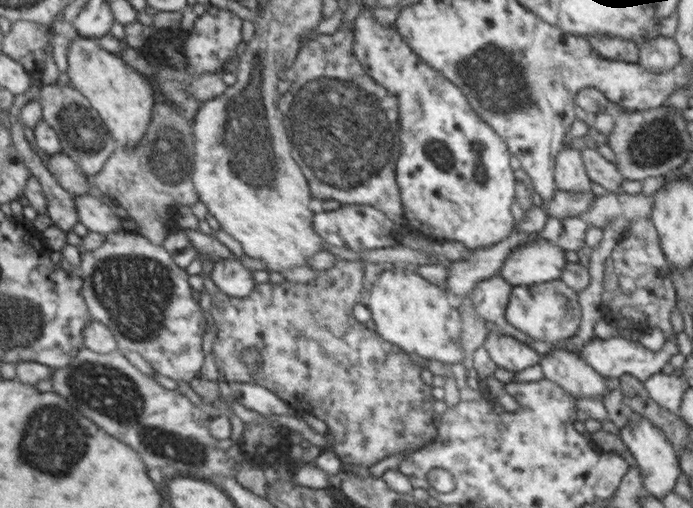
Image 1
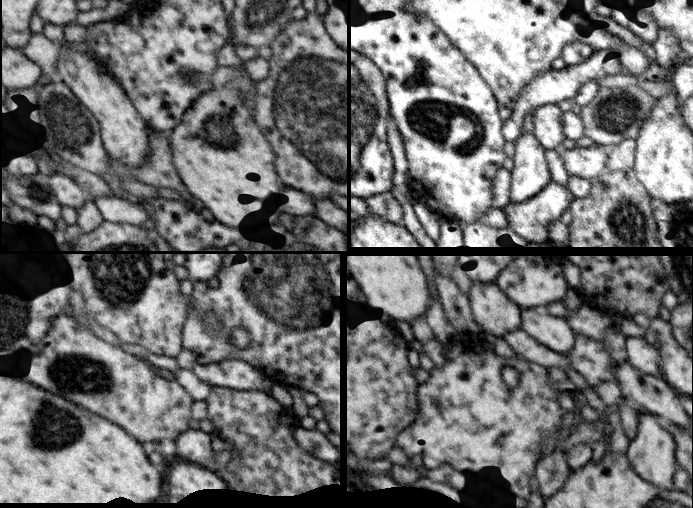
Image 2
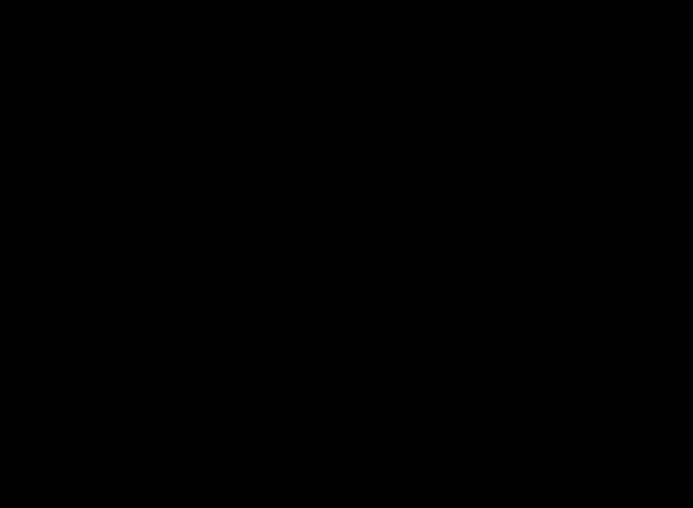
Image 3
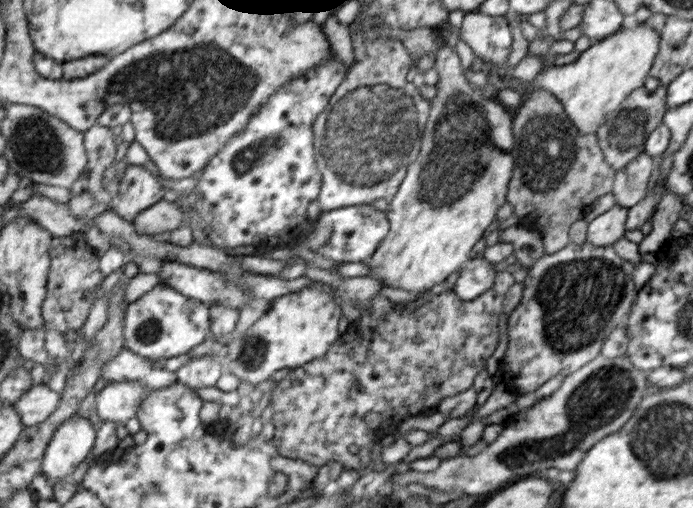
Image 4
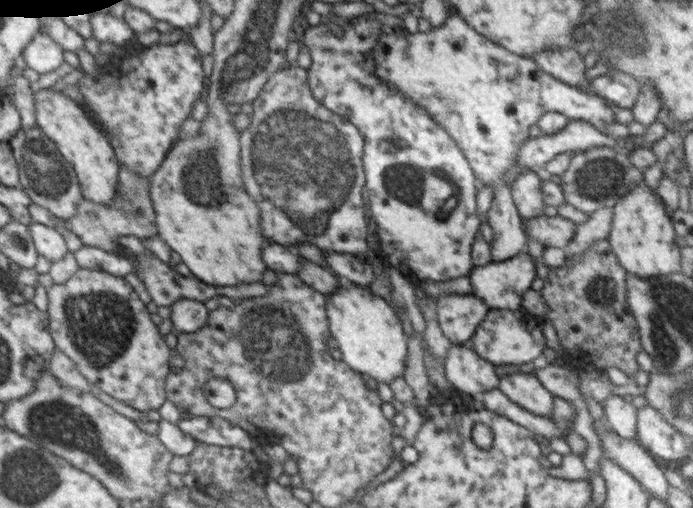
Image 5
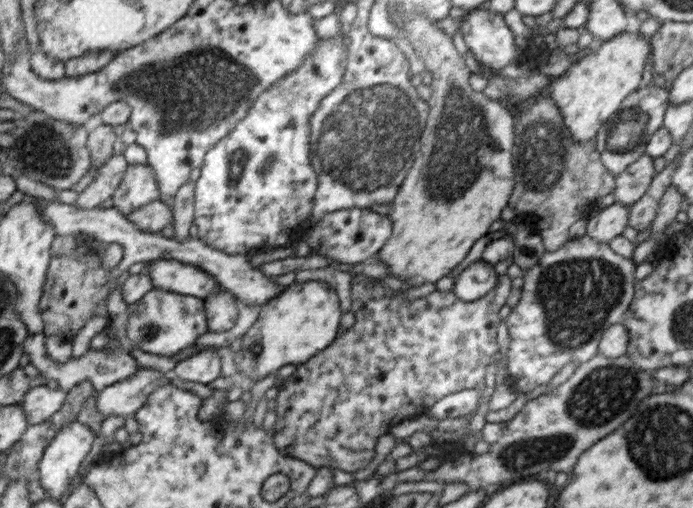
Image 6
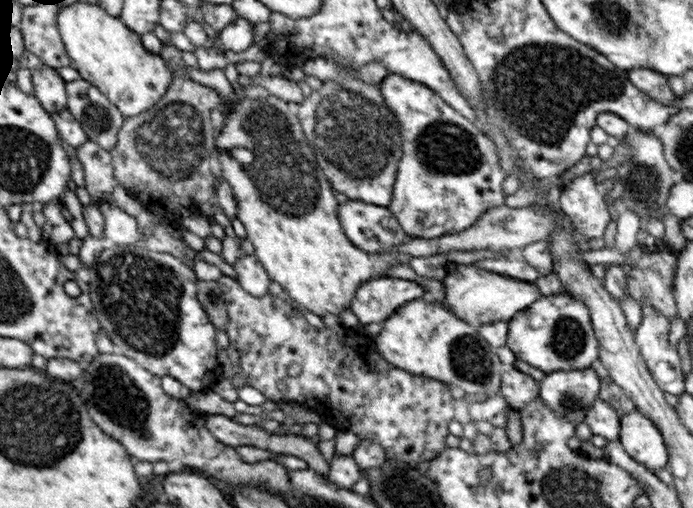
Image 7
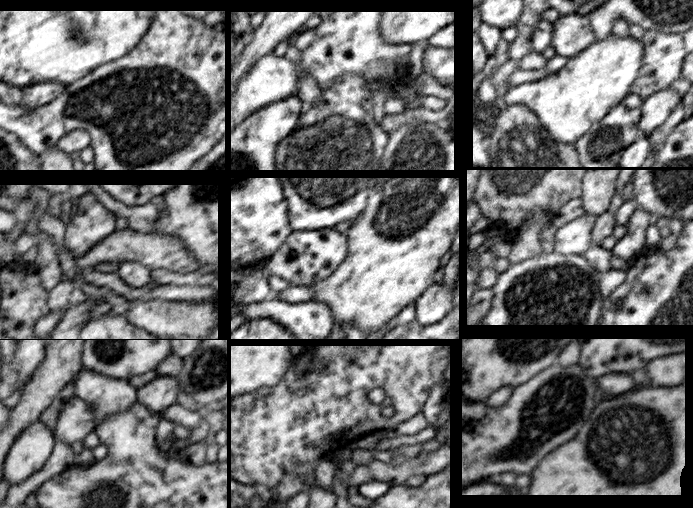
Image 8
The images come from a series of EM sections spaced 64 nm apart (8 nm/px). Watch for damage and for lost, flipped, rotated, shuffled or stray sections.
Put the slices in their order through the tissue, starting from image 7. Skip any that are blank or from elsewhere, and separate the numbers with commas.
7, 8, 4, 6, 1, 5, 2

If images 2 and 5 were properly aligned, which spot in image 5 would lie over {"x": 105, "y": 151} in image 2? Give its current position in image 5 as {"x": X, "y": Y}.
{"x": 83, "y": 202}

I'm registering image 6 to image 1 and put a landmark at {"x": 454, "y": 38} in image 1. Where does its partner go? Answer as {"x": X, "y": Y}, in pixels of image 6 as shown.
{"x": 251, "y": 47}

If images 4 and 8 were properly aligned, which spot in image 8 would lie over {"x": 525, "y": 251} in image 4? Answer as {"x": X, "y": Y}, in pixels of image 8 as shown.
{"x": 493, "y": 256}

